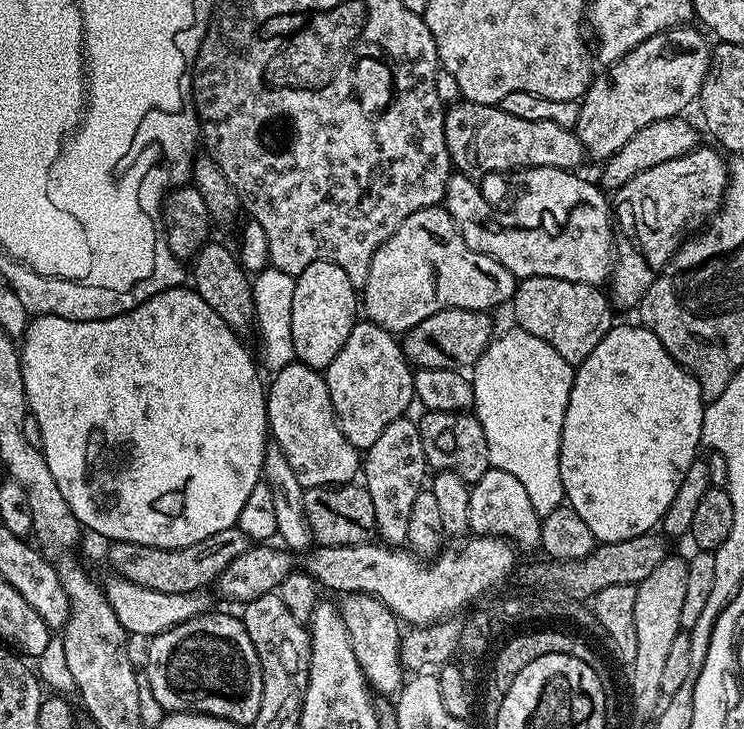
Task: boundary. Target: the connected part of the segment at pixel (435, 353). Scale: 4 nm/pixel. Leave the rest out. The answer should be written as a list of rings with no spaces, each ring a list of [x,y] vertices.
[[[447,308],[438,314],[434,314],[430,318],[426,318],[422,322],[418,322],[418,326],[408,329],[402,336],[402,349],[405,360],[412,366],[427,366],[430,368],[445,367],[446,360],[444,356],[449,356],[451,363],[456,366],[464,366],[460,364],[475,365],[477,358],[484,352],[488,346],[489,340],[493,339],[492,324],[488,321],[490,318],[488,312],[471,312],[465,308]]]

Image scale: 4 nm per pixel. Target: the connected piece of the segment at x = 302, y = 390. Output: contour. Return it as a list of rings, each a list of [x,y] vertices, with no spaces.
[[[293,362],[273,376],[266,388],[268,427],[271,439],[286,454],[294,478],[306,490],[351,485],[361,471],[362,456],[336,423],[323,375],[315,368]]]

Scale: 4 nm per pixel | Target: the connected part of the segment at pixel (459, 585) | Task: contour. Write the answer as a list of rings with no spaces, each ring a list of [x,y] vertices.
[[[490,535],[475,539],[457,556],[441,555],[435,561],[437,564],[428,569],[411,551],[395,550],[376,542],[356,547],[320,546],[315,550],[317,552],[308,560],[306,572],[316,577],[317,585],[324,587],[325,584],[339,594],[367,594],[383,602],[408,626],[427,626],[443,621],[451,615],[450,612],[475,601],[479,590],[489,581],[497,580],[500,575],[512,572],[514,568],[513,547],[507,541]]]

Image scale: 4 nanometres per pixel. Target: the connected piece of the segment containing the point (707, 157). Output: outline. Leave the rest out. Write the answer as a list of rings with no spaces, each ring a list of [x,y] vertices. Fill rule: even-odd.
[[[715,147],[712,148],[706,148],[702,152],[694,150],[687,156],[662,162],[638,174],[629,184],[615,189],[614,216],[618,221],[619,231],[621,228],[622,231],[628,232],[633,228],[637,232],[636,248],[644,263],[653,270],[665,267],[668,244],[679,238],[680,231],[695,216],[700,216],[703,212],[715,213],[724,199],[724,192],[728,187],[726,166],[720,158],[721,153]],[[635,200],[648,200],[648,205],[640,212],[639,206],[632,204]]]

